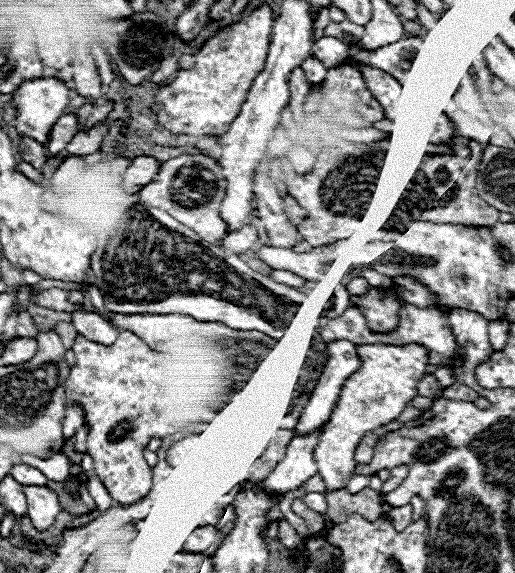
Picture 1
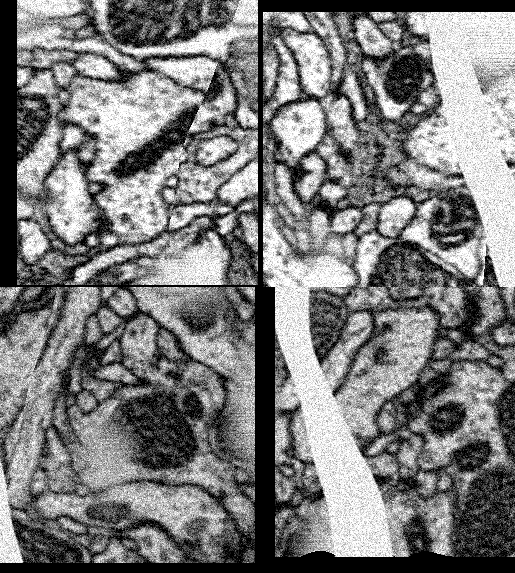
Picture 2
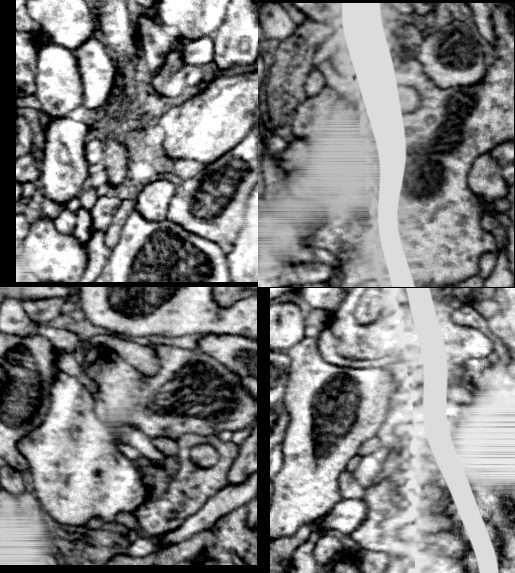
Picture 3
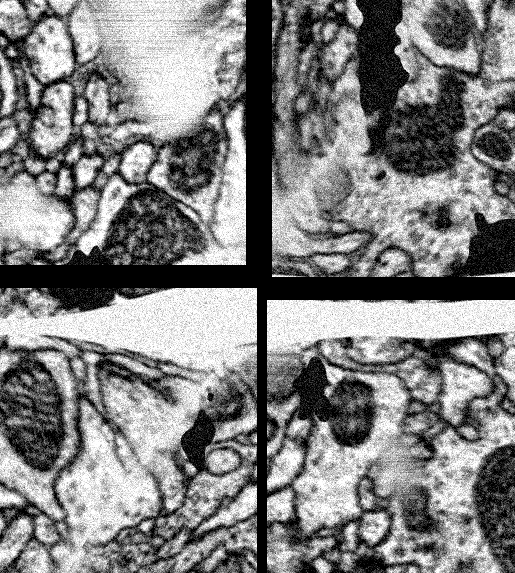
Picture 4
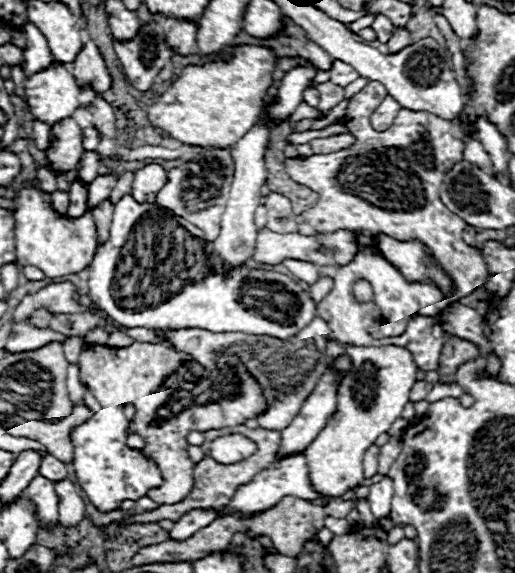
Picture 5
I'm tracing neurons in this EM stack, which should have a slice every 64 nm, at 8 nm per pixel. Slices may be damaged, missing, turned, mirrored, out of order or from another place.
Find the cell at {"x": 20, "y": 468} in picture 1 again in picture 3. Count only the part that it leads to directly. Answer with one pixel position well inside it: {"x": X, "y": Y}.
{"x": 10, "y": 479}

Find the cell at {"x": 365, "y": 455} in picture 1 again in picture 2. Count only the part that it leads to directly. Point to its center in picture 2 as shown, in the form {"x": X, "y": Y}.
{"x": 387, "y": 420}

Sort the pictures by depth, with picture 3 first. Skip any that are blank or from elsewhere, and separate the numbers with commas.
3, 4, 5, 2, 1

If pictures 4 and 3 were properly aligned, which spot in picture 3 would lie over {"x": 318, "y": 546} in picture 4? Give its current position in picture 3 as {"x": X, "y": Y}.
{"x": 297, "y": 532}

